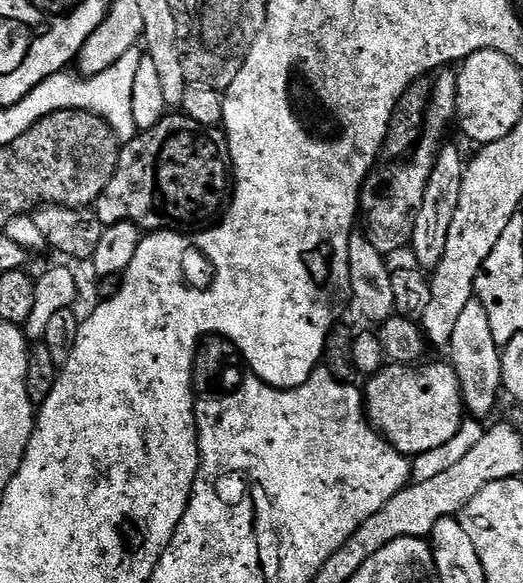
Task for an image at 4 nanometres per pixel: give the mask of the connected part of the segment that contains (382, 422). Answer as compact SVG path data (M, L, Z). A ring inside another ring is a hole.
M449 361L430 362L425 364L387 364L375 374L369 375L367 386L364 386L364 405L370 425L385 438L392 448L407 456L417 456L431 452L432 449L446 444L454 437L464 421L464 407L461 386Z

